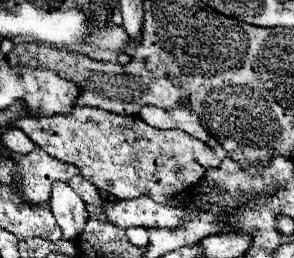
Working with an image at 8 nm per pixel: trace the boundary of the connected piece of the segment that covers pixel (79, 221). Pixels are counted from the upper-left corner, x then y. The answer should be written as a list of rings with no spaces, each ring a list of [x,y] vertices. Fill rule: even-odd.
[[[54,183],[50,209],[62,229],[62,237],[68,241],[76,241],[76,235],[80,229],[84,229],[84,223],[88,219],[84,201],[66,185],[66,183]]]

